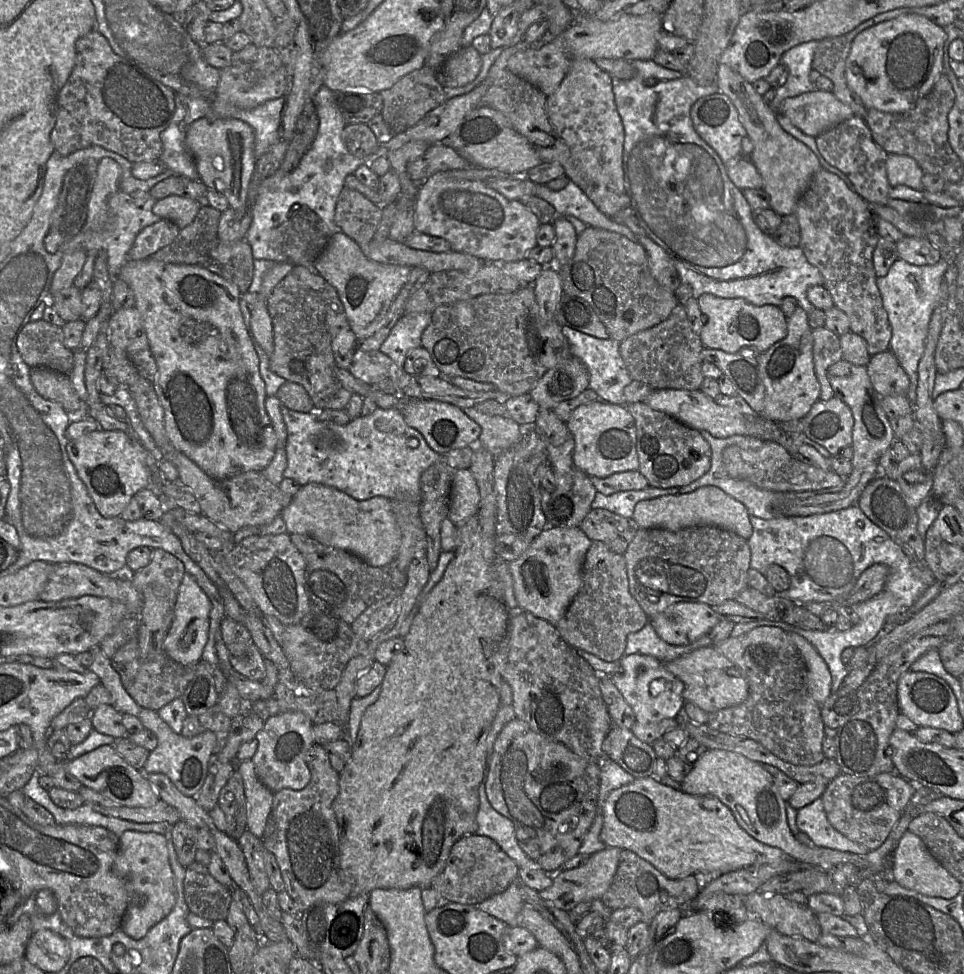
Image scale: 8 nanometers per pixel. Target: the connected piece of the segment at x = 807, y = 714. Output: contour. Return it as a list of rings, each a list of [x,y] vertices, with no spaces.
[[[758,626],[712,646],[744,672],[749,695],[739,705],[709,713],[707,725],[723,733],[750,738],[794,765],[822,762],[826,758],[822,750],[826,726],[819,705],[809,693],[804,658],[788,632],[776,626]]]

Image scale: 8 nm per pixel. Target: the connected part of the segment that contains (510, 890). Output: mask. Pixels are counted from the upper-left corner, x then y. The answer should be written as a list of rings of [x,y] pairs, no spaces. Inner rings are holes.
[[[518,878],[508,888],[474,906],[503,921],[509,927],[518,926],[519,913],[523,907],[521,882]]]

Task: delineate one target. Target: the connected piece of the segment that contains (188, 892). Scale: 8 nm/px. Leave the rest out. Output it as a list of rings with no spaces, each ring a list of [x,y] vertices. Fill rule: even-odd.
[[[197,861],[185,871],[184,893],[190,912],[212,921],[226,920],[232,902],[231,889],[218,882],[208,867]]]

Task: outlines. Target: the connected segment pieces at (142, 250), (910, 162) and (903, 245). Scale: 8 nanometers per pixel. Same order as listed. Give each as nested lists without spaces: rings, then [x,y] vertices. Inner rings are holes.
[[[163,218],[145,227],[135,238],[128,253],[129,260],[151,257],[156,251],[171,244],[179,231],[180,228],[174,222]]]
[[[888,153],[886,171],[891,187],[904,185],[915,190],[923,189],[921,179],[924,172],[916,160],[909,156]]]
[[[905,236],[895,244],[898,257],[913,265],[934,265],[944,258],[944,255],[930,243],[927,237]]]

